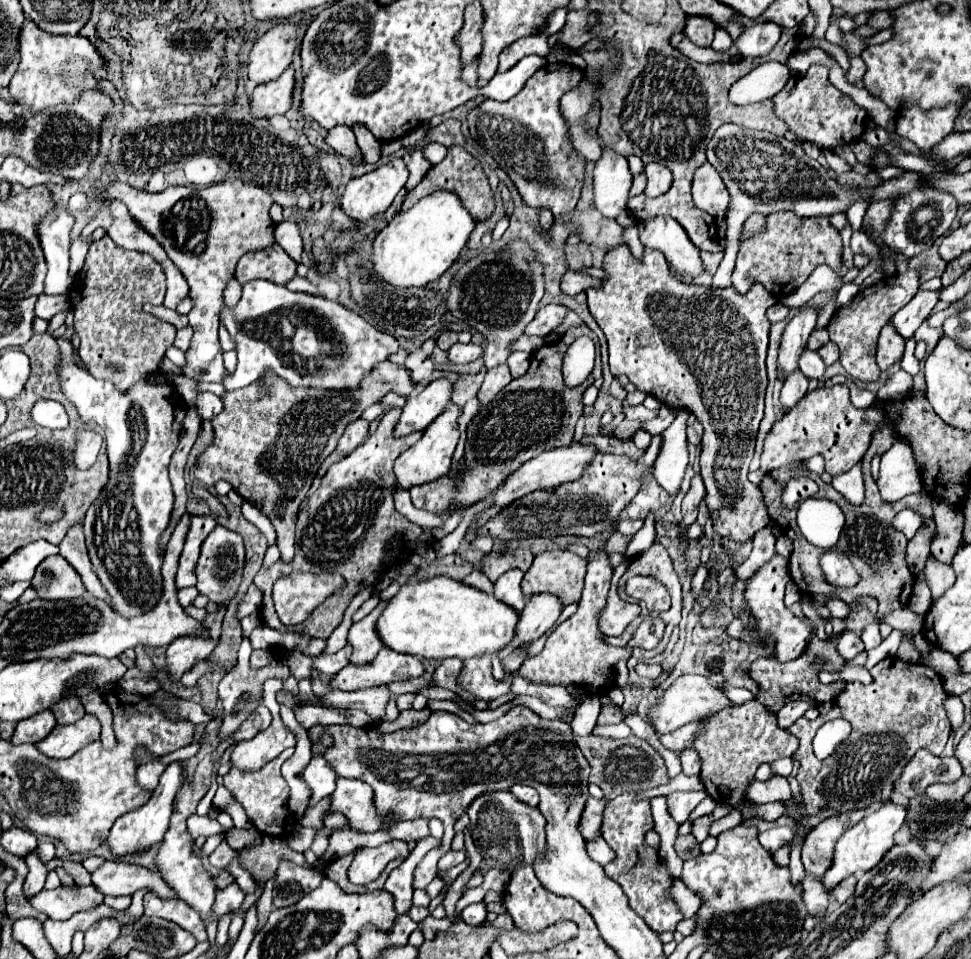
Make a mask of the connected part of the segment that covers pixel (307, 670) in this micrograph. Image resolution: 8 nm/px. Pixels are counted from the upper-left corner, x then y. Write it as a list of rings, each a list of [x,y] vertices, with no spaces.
[[[290,652],[286,656],[286,660],[288,660],[288,668],[296,680],[310,678],[310,674],[312,674],[312,666],[310,666],[312,658],[310,656],[304,656],[302,652]]]

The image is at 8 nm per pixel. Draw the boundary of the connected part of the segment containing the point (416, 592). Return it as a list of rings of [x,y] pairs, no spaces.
[[[430,578],[422,582],[406,582],[390,598],[388,606],[376,620],[376,632],[386,648],[412,654],[418,658],[460,658],[468,660],[484,652],[504,648],[518,624],[518,614],[494,596],[470,588],[452,578]]]

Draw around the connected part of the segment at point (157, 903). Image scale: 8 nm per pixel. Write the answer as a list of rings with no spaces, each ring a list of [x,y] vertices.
[[[148,892],[144,896],[144,914],[158,916],[158,918],[178,924],[180,928],[194,934],[194,938],[198,942],[204,942],[208,938],[200,914],[194,908],[190,908],[188,904],[184,904],[184,900],[180,900],[180,898],[176,898],[176,900],[160,898],[160,896],[154,896],[154,892]]]

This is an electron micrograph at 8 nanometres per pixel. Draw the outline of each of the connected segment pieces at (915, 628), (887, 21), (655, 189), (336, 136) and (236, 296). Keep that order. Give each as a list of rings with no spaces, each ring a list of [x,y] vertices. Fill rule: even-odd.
[[[902,607],[880,618],[881,623],[891,625],[899,631],[919,633],[924,628],[924,615],[915,614],[910,608]]]
[[[876,10],[876,12],[870,16],[870,20],[868,20],[868,26],[876,28],[876,30],[886,30],[886,28],[890,28],[892,24],[894,24],[892,14],[890,14],[890,12],[884,12],[884,10]]]
[[[658,162],[646,164],[646,176],[648,176],[648,184],[644,190],[646,196],[656,198],[656,196],[668,192],[668,188],[672,184],[672,172],[664,164],[658,164]]]
[[[336,126],[328,132],[328,138],[326,142],[342,156],[346,158],[362,158],[362,152],[356,144],[356,138],[354,138],[354,132],[348,128],[348,126]]]
[[[230,280],[224,288],[224,302],[226,306],[236,306],[236,302],[240,300],[240,292],[242,292],[242,286],[236,282],[236,280]]]

